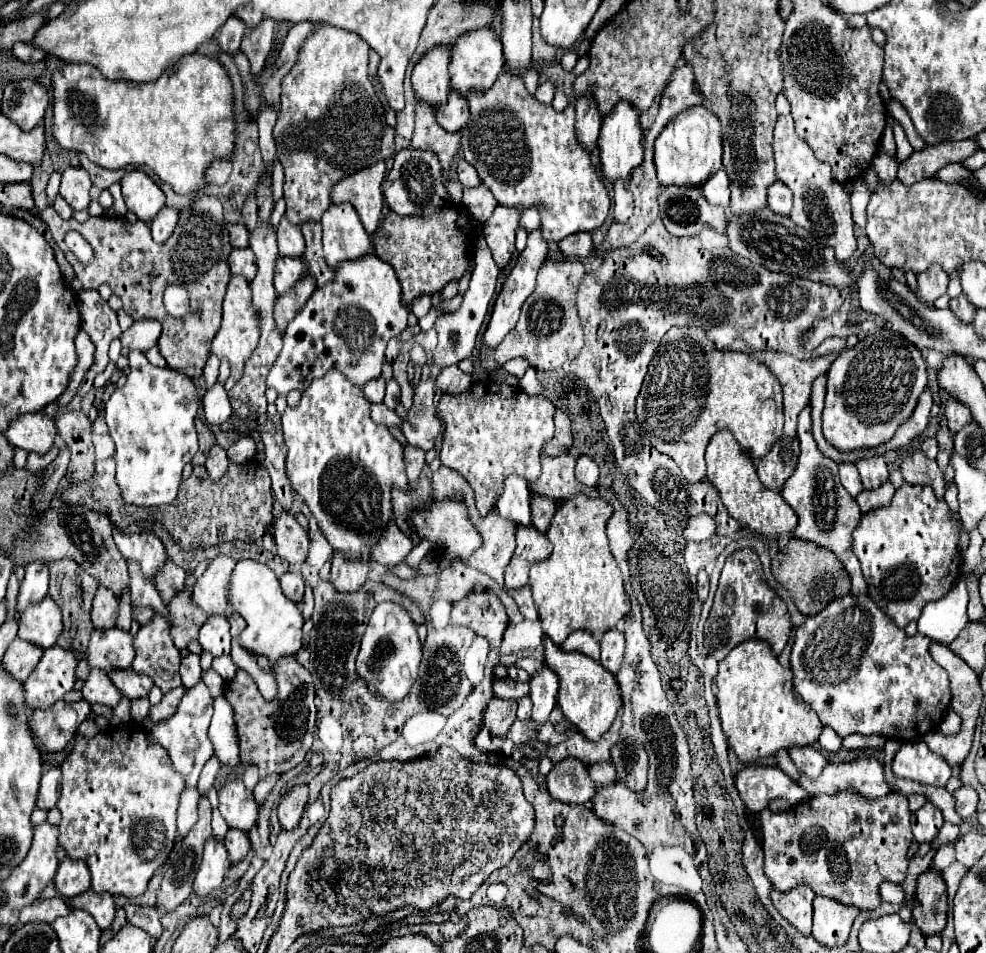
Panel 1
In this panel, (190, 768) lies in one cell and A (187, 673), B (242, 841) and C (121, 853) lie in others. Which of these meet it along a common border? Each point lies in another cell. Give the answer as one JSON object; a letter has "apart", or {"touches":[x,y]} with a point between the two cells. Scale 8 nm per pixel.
{"A":{"touches":[193,685]},"B":"apart","C":{"touches":[166,751]}}

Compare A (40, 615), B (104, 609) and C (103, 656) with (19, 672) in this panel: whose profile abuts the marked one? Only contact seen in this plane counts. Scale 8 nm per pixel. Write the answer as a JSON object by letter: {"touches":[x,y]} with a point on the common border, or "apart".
{"A":{"touches":[30,642]},"B":"apart","C":"apart"}

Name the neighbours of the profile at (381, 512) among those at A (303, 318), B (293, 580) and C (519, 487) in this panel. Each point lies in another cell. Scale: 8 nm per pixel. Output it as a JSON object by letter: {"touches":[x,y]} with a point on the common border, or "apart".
{"A":{"touches":[328,372]},"B":"apart","C":"apart"}

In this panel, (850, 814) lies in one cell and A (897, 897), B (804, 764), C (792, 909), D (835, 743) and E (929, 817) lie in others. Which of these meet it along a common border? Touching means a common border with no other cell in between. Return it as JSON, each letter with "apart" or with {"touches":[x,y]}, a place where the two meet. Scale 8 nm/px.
{"A":{"touches":[880,885]},"B":"apart","C":{"touches":[795,886]},"D":"apart","E":{"touches":[911,827]}}

